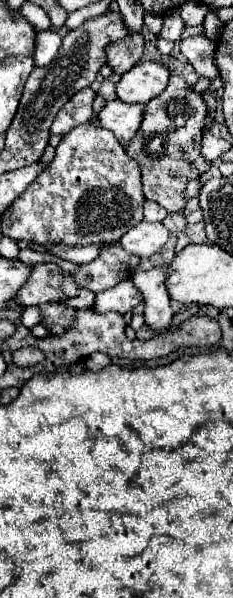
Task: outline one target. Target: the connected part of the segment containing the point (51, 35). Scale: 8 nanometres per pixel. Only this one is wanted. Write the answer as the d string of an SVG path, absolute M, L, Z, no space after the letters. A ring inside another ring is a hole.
M40 31L36 37L36 53L34 53L34 61L38 67L52 63L52 59L58 55L62 37L54 31Z

